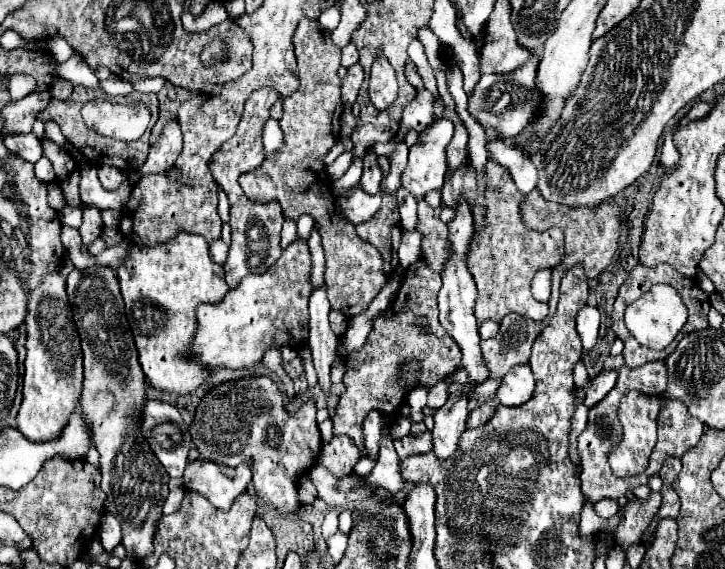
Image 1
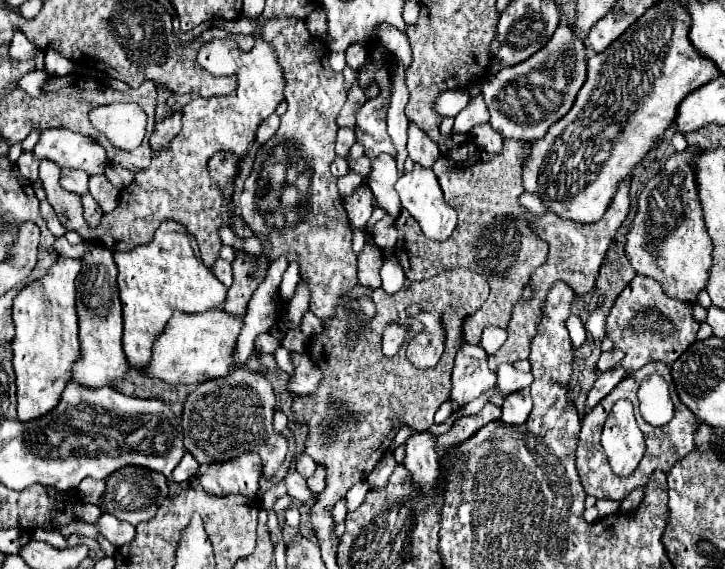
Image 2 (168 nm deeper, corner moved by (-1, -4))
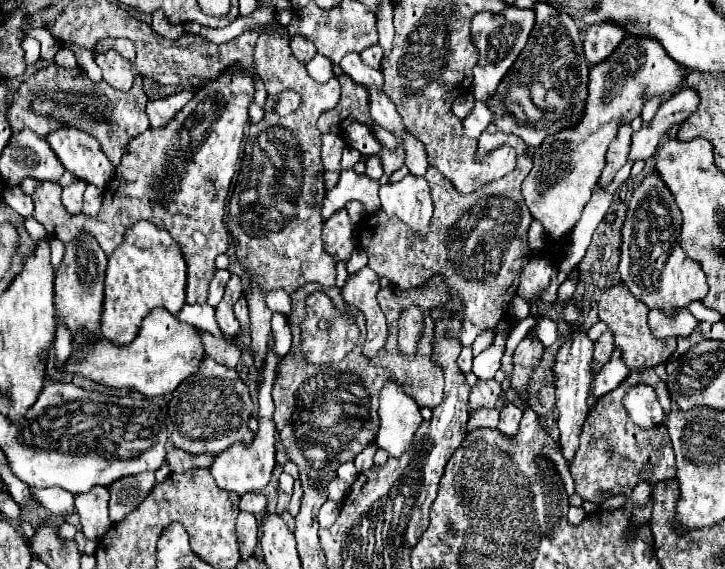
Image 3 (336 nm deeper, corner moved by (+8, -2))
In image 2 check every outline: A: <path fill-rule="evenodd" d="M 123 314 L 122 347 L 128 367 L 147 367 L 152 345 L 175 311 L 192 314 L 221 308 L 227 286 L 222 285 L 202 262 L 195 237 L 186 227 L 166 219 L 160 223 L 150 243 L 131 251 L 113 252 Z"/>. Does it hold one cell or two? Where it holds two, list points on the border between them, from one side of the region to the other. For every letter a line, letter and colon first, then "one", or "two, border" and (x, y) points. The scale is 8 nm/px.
A: one

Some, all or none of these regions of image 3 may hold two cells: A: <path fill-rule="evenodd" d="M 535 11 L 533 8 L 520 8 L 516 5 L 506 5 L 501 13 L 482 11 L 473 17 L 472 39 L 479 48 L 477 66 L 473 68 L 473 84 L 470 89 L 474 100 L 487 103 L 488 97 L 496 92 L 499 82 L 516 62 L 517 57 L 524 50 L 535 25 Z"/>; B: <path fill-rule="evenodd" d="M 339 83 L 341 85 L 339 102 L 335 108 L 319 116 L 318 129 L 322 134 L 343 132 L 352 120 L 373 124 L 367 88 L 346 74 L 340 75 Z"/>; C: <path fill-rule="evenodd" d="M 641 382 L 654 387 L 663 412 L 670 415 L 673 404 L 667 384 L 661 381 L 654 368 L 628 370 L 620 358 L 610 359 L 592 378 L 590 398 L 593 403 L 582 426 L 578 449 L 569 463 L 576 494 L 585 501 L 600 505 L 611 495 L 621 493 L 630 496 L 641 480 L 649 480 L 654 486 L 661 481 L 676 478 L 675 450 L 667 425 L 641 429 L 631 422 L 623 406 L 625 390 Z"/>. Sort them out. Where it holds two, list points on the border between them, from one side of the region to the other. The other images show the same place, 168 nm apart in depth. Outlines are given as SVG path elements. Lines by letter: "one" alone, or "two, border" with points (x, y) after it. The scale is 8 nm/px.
A: one
B: one
C: two, border (630, 370), (613, 390), (593, 401)

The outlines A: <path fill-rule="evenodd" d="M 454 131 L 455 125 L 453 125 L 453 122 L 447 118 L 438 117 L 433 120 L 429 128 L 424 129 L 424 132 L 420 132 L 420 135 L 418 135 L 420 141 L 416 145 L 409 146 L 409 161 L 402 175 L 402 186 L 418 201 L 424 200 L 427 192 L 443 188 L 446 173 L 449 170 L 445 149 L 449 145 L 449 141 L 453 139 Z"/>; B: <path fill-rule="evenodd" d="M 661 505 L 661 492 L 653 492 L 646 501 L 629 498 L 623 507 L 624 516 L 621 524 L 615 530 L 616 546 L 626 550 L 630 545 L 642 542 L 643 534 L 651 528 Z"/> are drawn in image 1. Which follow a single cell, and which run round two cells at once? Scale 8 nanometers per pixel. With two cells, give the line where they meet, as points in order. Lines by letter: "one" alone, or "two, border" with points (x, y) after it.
A: one
B: one

